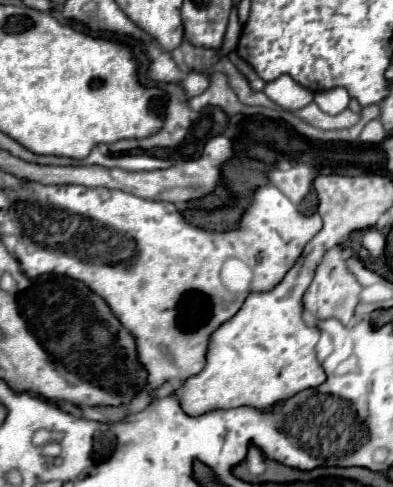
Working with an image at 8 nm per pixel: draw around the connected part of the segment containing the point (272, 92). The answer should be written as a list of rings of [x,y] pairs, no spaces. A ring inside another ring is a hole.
[[[280,76],[276,80],[272,80],[266,84],[264,88],[264,94],[274,100],[278,106],[282,106],[284,110],[298,110],[298,108],[304,108],[306,104],[312,102],[314,94],[300,86],[298,82],[294,82],[290,76]]]

